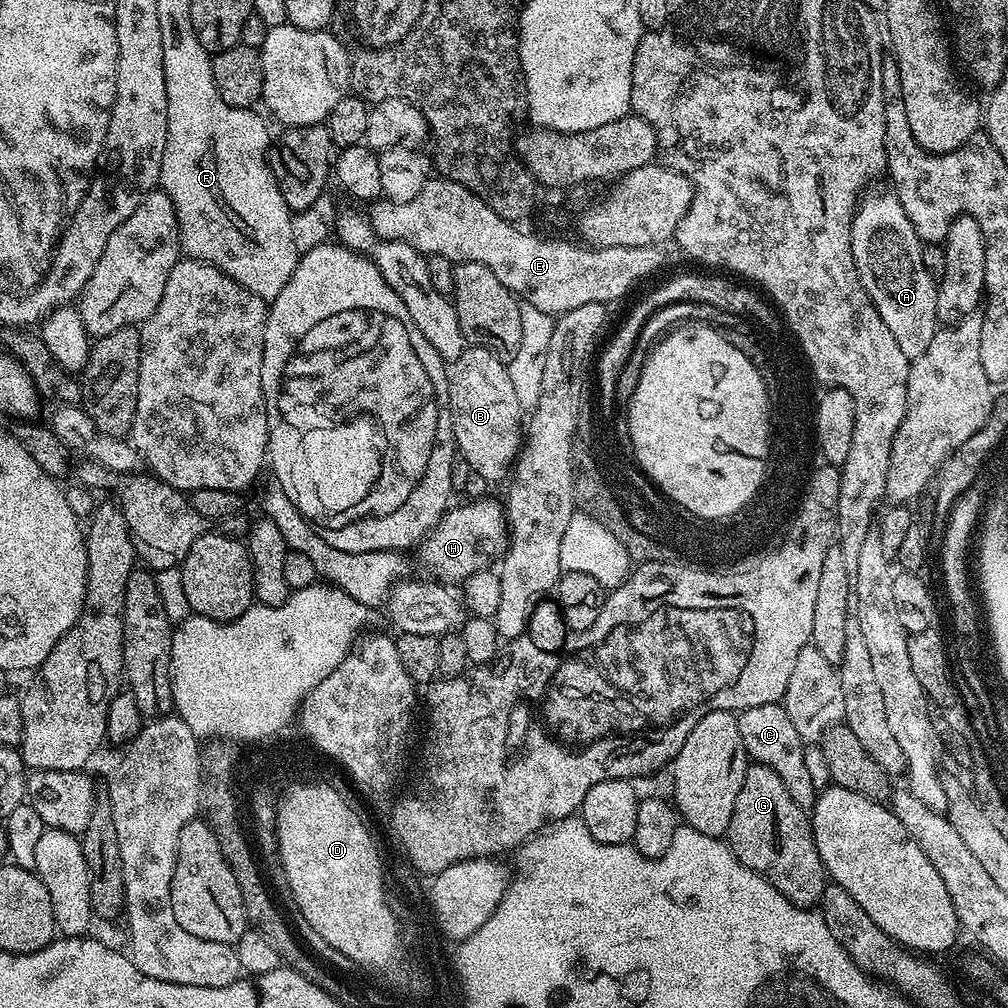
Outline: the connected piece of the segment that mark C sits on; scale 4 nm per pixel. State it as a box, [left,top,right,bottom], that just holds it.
[738,703,818,810]

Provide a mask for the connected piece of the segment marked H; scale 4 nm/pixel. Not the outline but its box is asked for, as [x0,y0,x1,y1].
[414,498,510,582]

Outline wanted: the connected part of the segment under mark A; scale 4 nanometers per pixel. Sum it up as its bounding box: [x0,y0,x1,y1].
[852,190,937,362]

